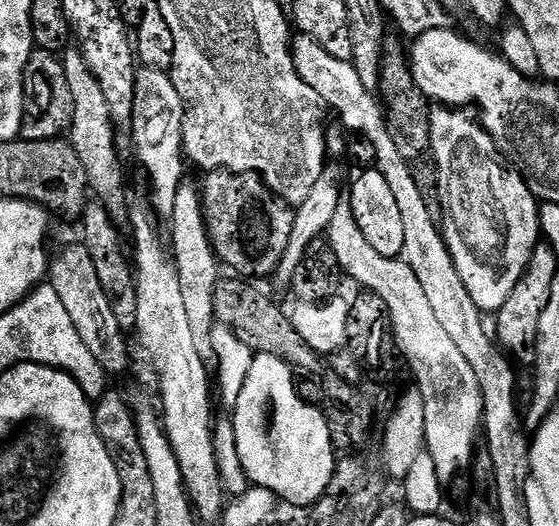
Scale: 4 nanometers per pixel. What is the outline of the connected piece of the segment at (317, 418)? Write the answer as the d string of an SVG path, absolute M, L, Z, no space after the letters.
M257 354L251 363L243 389L233 398L232 416L236 431L236 451L240 451L240 463L246 472L247 482L259 489L267 489L290 505L313 507L328 491L332 483L336 456L334 441L330 438L330 425L326 417L315 406L304 403L298 394L295 370L286 365L276 355Z

